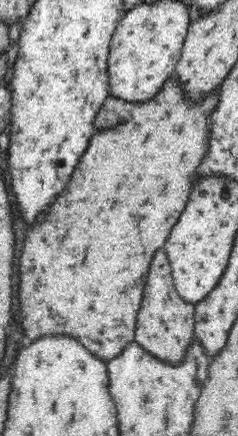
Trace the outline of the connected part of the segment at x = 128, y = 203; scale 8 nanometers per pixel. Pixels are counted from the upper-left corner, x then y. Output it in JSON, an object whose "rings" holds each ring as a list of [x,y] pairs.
{"rings":[[[171,77],[154,100],[130,104],[124,124],[122,114],[126,102],[118,104],[119,98],[108,96],[100,107],[95,118],[96,130],[76,164],[68,186],[25,233],[18,290],[25,340],[26,336],[30,340],[42,336],[72,336],[102,362],[122,354],[126,344],[134,340],[136,318],[148,276],[146,270],[150,270],[152,262],[150,256],[156,254],[156,250],[162,250],[164,240],[172,230],[170,226],[178,222],[188,202],[198,165],[209,147],[209,118],[218,102],[221,84],[200,104],[192,104],[184,98],[180,88],[177,78],[172,82]]]}

